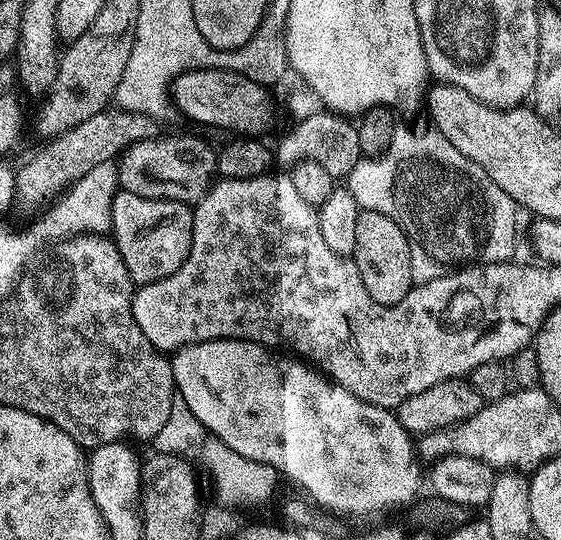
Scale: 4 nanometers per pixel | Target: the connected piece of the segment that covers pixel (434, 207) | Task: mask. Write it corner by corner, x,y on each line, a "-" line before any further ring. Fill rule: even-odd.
404,122
397,123
394,138
390,138
388,149
381,156
361,158
358,166
354,166
354,170
350,170
350,174
346,178
346,187
350,190
350,194
354,194
358,206
363,211
377,212
386,218
390,218
406,234
410,246
410,258
412,259
412,278
416,284
425,284
434,278
449,276
452,272
474,264
503,264
511,261
513,259
512,251
516,248
517,204
512,201
510,194
506,194
506,190
494,186
490,174
486,174
486,170
482,170
482,166
478,166
470,158
466,158
466,154
458,154
458,150
454,150
454,146
450,146
450,142
446,142
446,138
442,138
440,131
427,123
424,124
416,124
411,128
410,125
404,124

